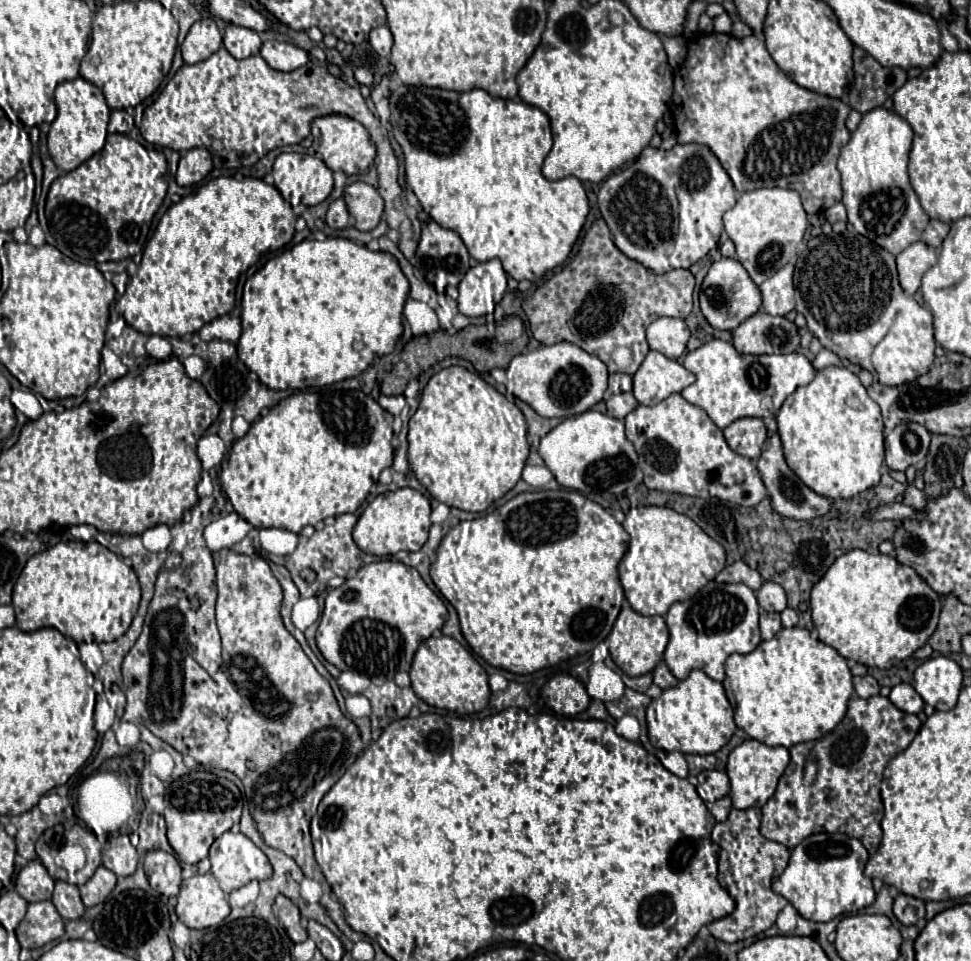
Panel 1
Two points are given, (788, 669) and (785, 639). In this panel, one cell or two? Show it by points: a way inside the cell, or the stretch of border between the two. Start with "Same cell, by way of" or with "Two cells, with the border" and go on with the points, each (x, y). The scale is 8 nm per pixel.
Same cell, by way of (785, 651)

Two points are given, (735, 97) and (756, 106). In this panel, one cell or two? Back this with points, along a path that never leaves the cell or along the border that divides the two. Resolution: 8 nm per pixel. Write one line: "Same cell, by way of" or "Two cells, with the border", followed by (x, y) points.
Same cell, by way of (745, 102)

